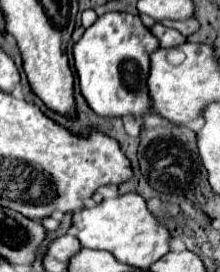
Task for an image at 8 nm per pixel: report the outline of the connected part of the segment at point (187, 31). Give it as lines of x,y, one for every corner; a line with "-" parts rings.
189,17
189,19
183,19
183,21
165,21
163,23
165,27
171,27
171,29
175,29
175,31
179,31
181,35
191,35
191,33
195,33
197,29
199,29
199,23
197,23
197,19
193,19
193,17

